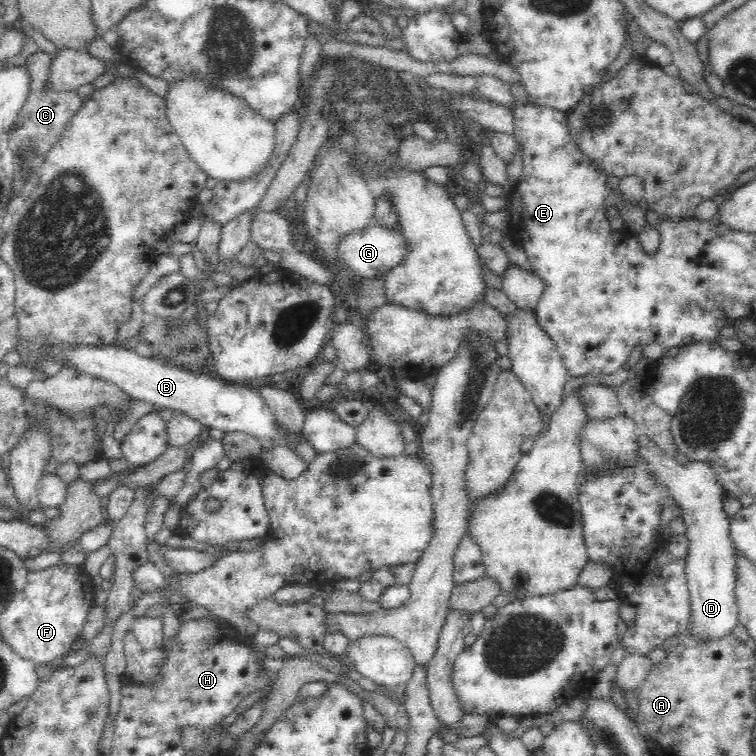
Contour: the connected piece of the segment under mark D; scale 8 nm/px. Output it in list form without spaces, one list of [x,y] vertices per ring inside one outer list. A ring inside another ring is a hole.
[[[641,431],[638,434],[638,454],[641,458],[644,458],[649,464],[652,464],[655,467],[655,476],[657,476],[658,480],[661,480],[662,484],[669,486],[670,488],[670,498],[676,499],[677,506],[680,506],[683,513],[684,522],[688,525],[686,535],[689,538],[689,549],[687,552],[686,559],[686,574],[687,574],[687,587],[689,588],[689,601],[691,604],[691,618],[689,620],[689,630],[690,637],[692,639],[696,639],[696,641],[715,641],[716,639],[724,638],[726,635],[729,635],[734,628],[738,625],[738,605],[736,602],[736,597],[734,596],[734,586],[736,584],[736,579],[734,578],[734,546],[733,540],[730,536],[729,524],[728,524],[728,516],[724,513],[724,508],[722,507],[723,502],[723,488],[720,483],[718,483],[718,477],[710,471],[710,467],[708,467],[708,463],[698,463],[694,461],[688,461],[686,466],[680,466],[680,464],[676,463],[674,457],[667,456],[664,452],[662,452],[656,443],[653,442],[649,436],[642,433]]]

